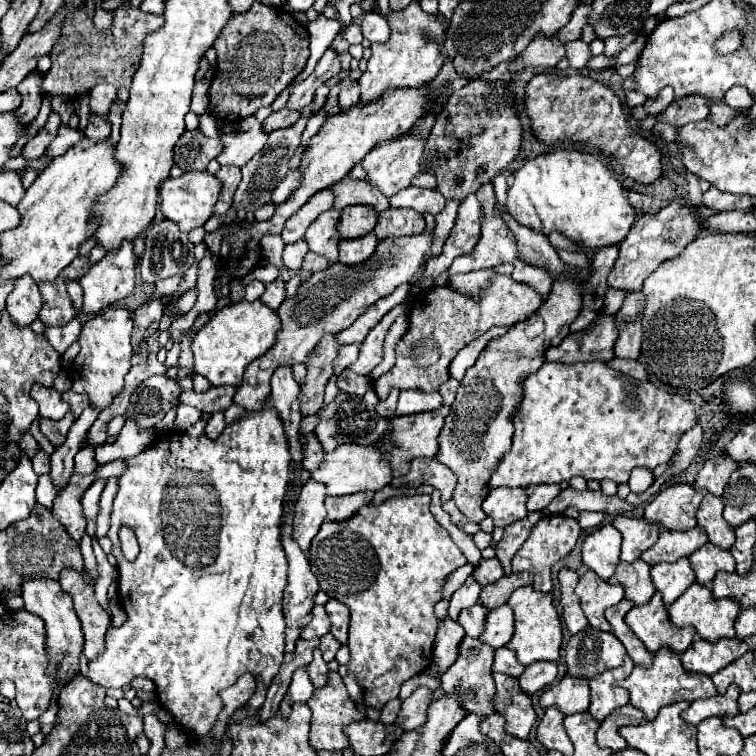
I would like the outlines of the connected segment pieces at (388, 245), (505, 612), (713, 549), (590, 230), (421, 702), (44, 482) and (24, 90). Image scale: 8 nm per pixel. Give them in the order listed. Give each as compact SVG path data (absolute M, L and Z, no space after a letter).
M428 230L420 236L410 238L386 238L378 244L370 260L356 266L344 266L338 262L332 268L314 272L308 280L304 280L296 294L284 300L278 308L278 316L282 322L278 340L266 354L248 364L244 382L234 394L234 402L250 412L262 410L264 402L270 396L270 378L274 370L282 366L282 362L306 362L308 352L318 344L318 338L322 338L322 334L336 334L350 328L354 320L366 312L368 306L392 294L400 284L408 284L412 274L420 268L424 254L430 250L432 238L434 234Z
M504 604L490 610L486 618L486 630L480 636L480 640L490 644L496 650L506 646L512 634L514 634L514 612L510 610L510 606Z
M710 542L704 544L700 550L696 550L690 556L690 562L696 572L696 582L700 582L700 584L710 584L712 578L716 576L716 572L720 572L720 570L736 572L730 550L722 550Z
M556 150L544 156L538 156L526 162L516 174L514 182L508 188L508 210L516 222L526 228L532 228L544 236L550 232L560 232L568 240L588 248L598 250L604 246L618 246L624 242L626 234L636 222L636 210L628 204L628 194L616 180L616 176L600 162L596 154L576 152L576 150Z
M418 688L410 698L406 698L402 702L402 710L398 712L396 724L404 730L416 730L420 726L424 726L426 722L426 710L432 702L432 690L430 688Z
M49 474L39 476L36 488L37 502L48 509L52 509L53 501L57 496L56 488L52 484Z
M28 74L20 86L16 88L22 96L22 106L16 110L18 114L18 122L30 124L40 110L42 104L42 92L40 92L40 84L42 84L42 76L40 74Z

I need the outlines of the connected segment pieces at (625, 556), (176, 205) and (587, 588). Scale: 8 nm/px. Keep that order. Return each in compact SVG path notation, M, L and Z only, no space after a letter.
M616 516L612 522L624 542L622 542L622 562L634 562L640 558L644 550L648 550L660 534L658 522L646 522L642 516L640 518L630 518L630 516Z
M186 172L180 178L168 178L166 182L162 182L160 186L160 212L164 214L166 220L174 222L178 228L182 228L184 232L190 232L192 228L204 226L208 222L208 218L214 212L214 204L218 200L222 184L218 182L216 176L208 174L208 172Z
M584 570L580 576L580 582L576 586L576 594L580 596L582 610L590 622L590 626L600 628L600 630L610 630L604 610L608 606L618 604L624 598L624 586L608 584L606 580L598 578L594 574L594 570Z

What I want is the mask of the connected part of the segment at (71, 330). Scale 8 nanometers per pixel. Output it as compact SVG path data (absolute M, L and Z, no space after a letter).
M74 318L74 320L68 322L66 326L48 326L46 332L44 332L44 336L50 340L50 344L54 346L54 350L62 356L62 354L68 350L68 346L78 340L80 330L82 330L82 326L80 326L80 322Z

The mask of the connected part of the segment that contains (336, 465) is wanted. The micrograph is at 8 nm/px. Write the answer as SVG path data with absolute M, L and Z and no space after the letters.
M342 444L336 450L324 454L324 460L320 462L318 470L312 472L312 480L322 482L326 486L328 496L344 496L344 494L356 494L364 490L376 492L392 482L392 472L390 466L386 464L386 456L382 456L378 448Z

